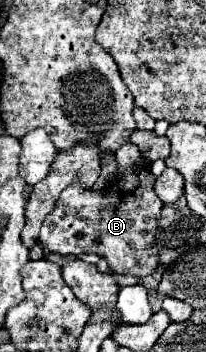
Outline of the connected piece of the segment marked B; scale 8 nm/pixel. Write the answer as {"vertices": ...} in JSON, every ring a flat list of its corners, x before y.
{"vertices":[[143,156,135,160,125,172,111,184,111,188,83,188,75,178,59,196,57,206,45,218,37,242,45,252,55,254,81,254,91,252,107,260,115,274,127,274,145,278,153,274,159,264,157,232,161,222,163,202,155,188,155,176,151,174,151,162]]}

